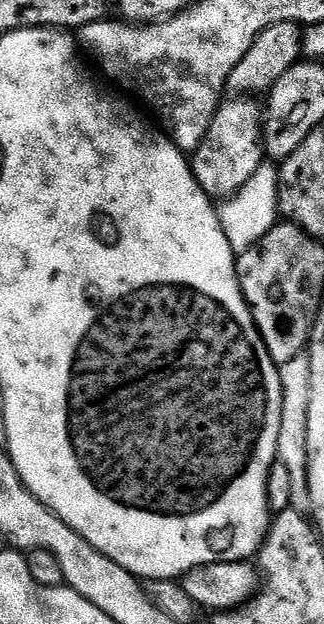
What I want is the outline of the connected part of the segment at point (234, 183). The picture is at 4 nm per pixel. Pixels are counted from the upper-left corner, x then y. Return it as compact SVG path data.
M233 96L230 99L230 102L229 99L222 101L217 117L211 120L207 128L207 136L203 136L199 148L191 154L193 175L197 177L197 183L205 189L206 194L214 200L226 200L239 192L263 163L262 103L257 103L260 101L253 96Z

